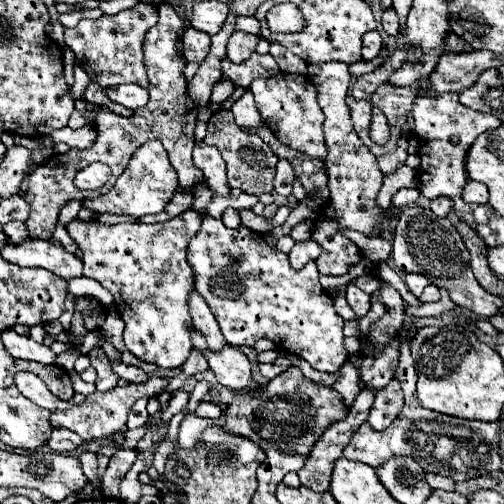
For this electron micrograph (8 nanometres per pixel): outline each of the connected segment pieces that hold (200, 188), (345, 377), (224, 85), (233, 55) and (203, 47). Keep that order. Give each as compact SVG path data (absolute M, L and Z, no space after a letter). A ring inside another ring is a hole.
M202 181L202 183L198 183L198 185L194 187L194 207L196 207L196 211L198 211L200 215L206 213L212 197L214 197L214 191L208 187L206 181Z
M346 361L338 373L340 373L340 379L332 387L342 393L344 403L350 407L354 397L360 393L360 387L358 387L360 377L358 377L358 373L356 373L356 369L354 369L354 365L350 361Z
M222 79L222 81L214 87L214 91L212 91L212 95L210 95L210 103L224 103L224 101L232 95L232 91L234 91L234 87L230 85L230 81L228 81L228 79Z
M234 31L232 37L230 37L230 41L228 41L228 59L234 61L234 63L246 61L256 51L258 41L260 41L258 35Z
M188 27L184 37L182 37L182 45L184 45L186 61L202 63L206 59L206 55L208 55L208 49L210 49L210 35Z

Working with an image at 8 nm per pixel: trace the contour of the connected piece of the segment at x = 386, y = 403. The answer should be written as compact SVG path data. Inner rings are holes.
M392 379L390 385L386 385L384 389L380 389L376 393L374 405L372 405L370 415L368 415L368 423L376 431L386 429L398 417L402 405L404 405L404 395L402 395L402 389L400 389L400 381Z

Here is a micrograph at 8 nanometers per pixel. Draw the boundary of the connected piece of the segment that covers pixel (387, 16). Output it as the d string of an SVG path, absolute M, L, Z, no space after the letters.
M390 7L384 11L382 15L382 29L388 33L388 35L398 35L400 31L400 19L398 19L398 13Z

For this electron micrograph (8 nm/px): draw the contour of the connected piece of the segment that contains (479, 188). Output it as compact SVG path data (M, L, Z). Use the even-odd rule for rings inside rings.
M468 181L468 185L464 187L462 199L466 203L486 203L488 201L488 187L480 185L480 181Z

